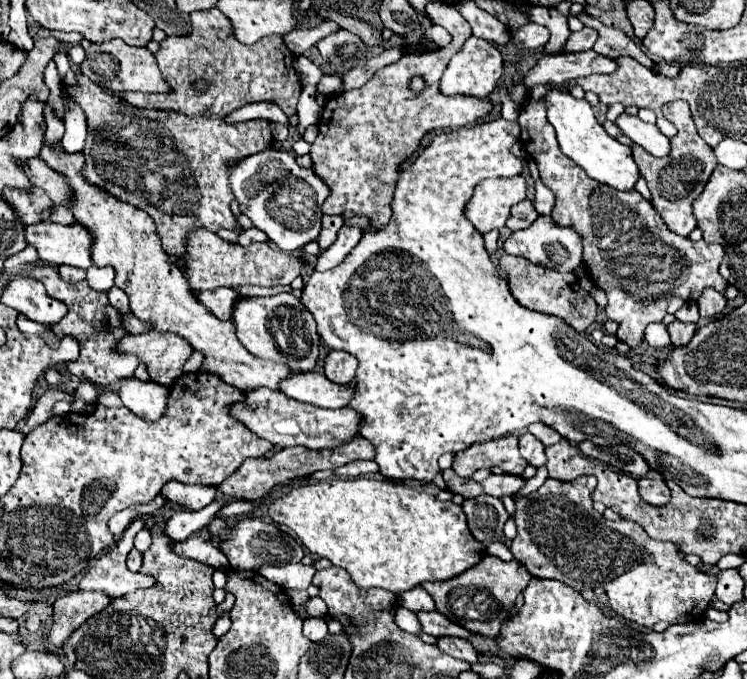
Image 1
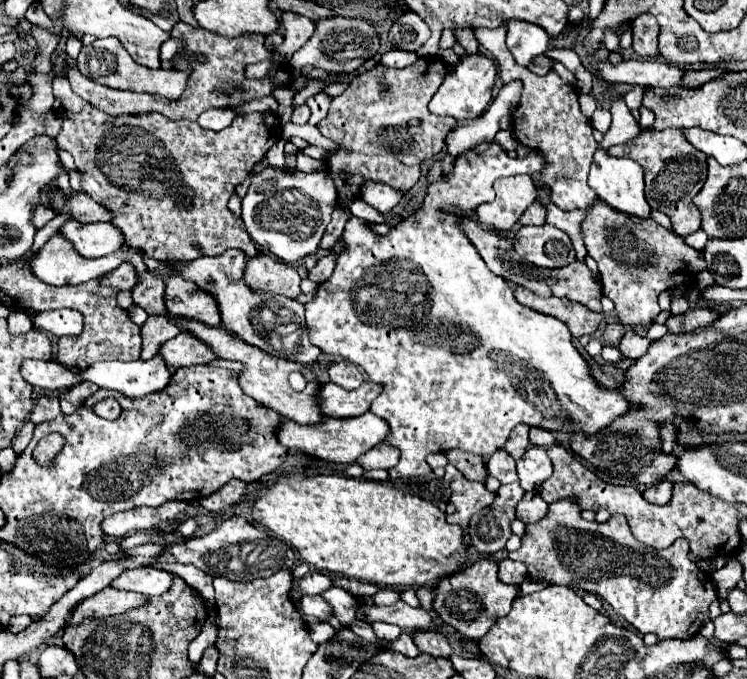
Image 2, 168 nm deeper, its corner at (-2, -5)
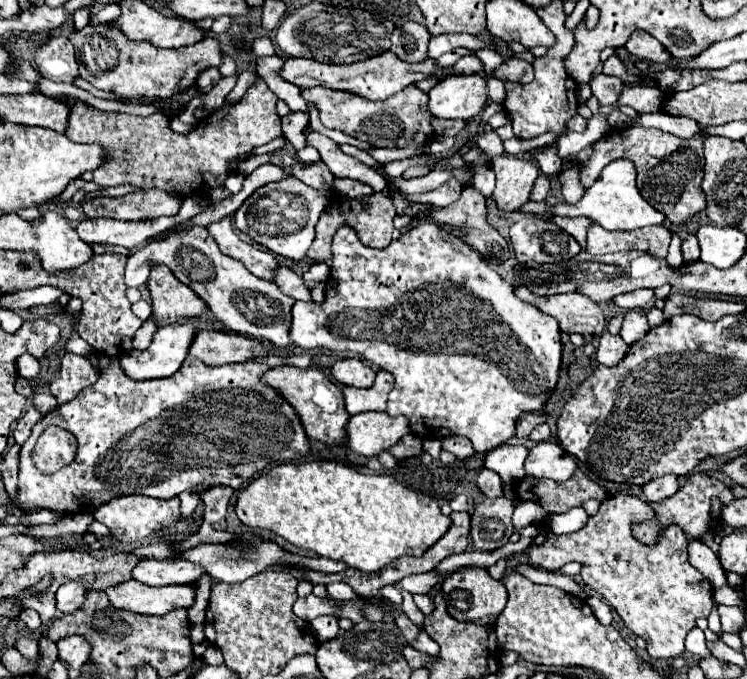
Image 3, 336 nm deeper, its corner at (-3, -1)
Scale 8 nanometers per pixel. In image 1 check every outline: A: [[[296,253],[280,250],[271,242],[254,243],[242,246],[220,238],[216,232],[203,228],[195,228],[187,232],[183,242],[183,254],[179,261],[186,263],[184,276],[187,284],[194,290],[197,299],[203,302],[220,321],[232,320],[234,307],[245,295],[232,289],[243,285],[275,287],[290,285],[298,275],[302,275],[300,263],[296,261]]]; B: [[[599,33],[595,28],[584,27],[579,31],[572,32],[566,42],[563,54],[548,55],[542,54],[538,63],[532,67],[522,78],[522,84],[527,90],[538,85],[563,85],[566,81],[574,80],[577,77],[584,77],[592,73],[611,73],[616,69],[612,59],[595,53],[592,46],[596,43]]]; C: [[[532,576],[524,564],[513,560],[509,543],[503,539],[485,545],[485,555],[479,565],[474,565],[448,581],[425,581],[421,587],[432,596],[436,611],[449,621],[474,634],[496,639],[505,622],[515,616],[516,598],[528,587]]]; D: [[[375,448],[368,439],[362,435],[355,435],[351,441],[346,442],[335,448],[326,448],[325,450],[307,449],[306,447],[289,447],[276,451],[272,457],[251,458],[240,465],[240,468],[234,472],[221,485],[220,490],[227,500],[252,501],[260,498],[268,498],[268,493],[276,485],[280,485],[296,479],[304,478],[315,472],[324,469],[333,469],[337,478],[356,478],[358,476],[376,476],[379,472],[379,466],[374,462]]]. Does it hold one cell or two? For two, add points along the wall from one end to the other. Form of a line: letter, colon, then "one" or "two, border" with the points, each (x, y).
A: two, border (231, 288), (222, 286), (195, 292)
B: two, border (591, 50), (577, 51), (564, 53)
C: two, border (485, 554), (496, 555), (503, 560), (512, 560)
D: two, border (373, 460), (350, 460), (333, 469)

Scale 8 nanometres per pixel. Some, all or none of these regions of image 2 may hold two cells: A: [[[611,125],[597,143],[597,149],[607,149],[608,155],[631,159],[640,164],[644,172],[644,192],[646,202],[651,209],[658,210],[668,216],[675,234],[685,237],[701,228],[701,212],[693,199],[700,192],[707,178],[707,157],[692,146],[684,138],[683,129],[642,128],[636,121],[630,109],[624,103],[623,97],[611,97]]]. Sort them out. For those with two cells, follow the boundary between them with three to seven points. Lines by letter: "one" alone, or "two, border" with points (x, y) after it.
A: two, border (642, 128), (634, 137), (614, 144), (607, 149)

